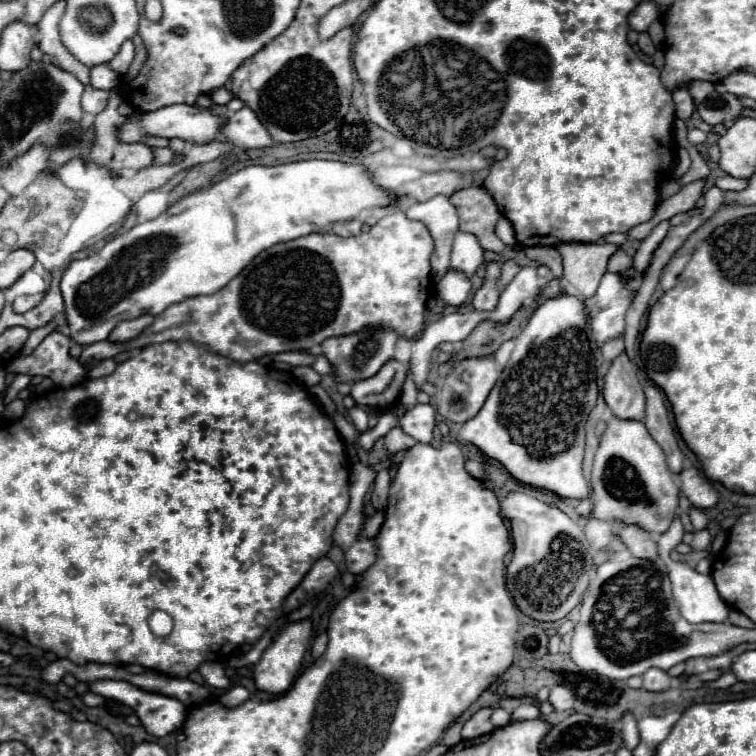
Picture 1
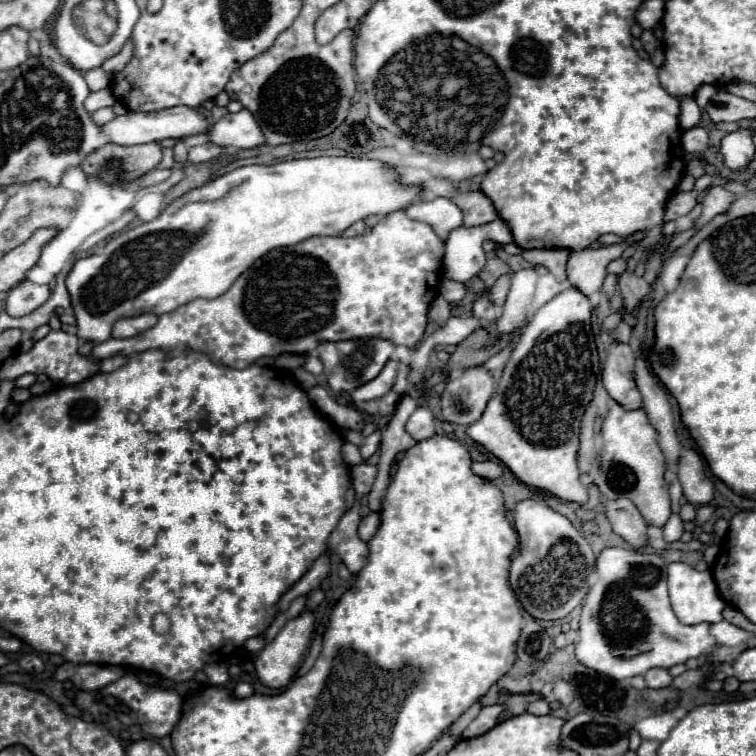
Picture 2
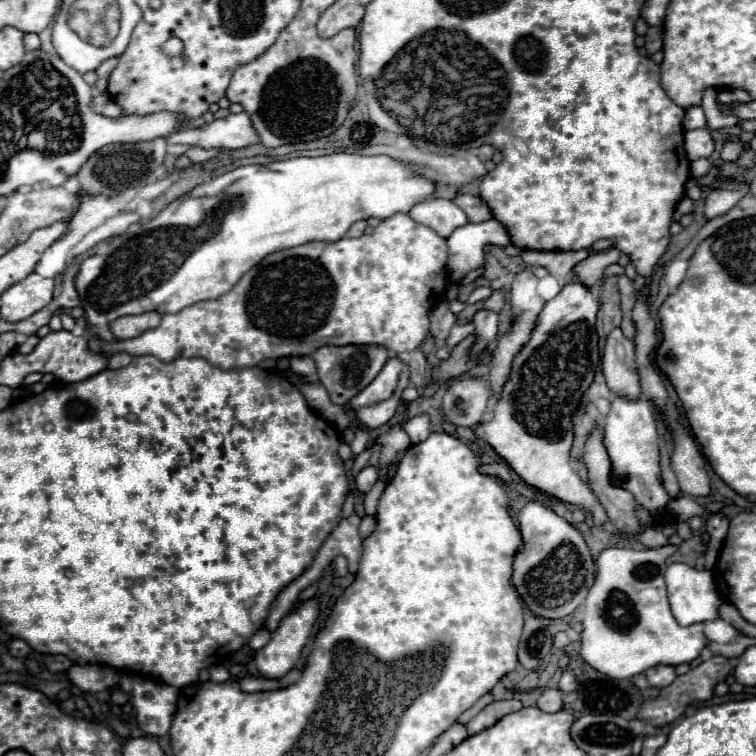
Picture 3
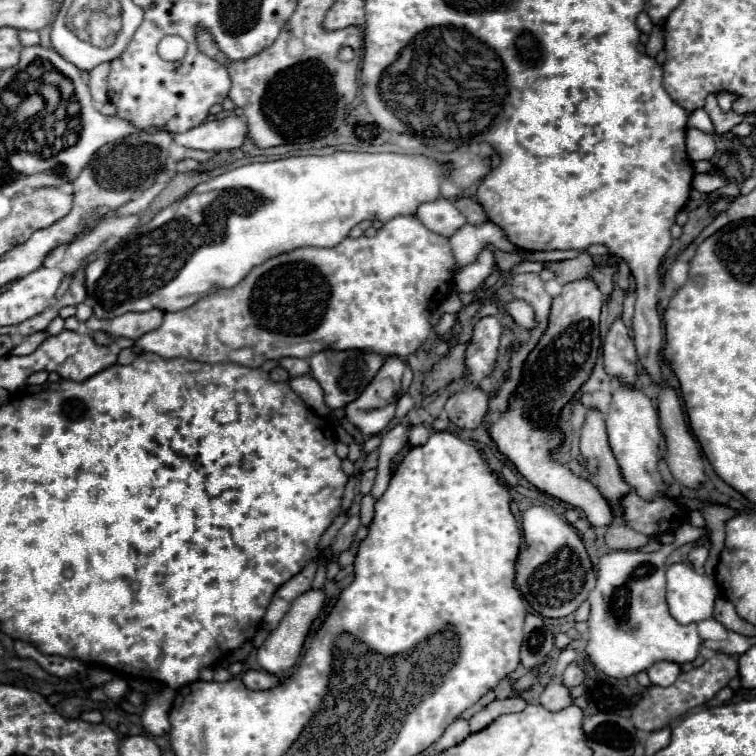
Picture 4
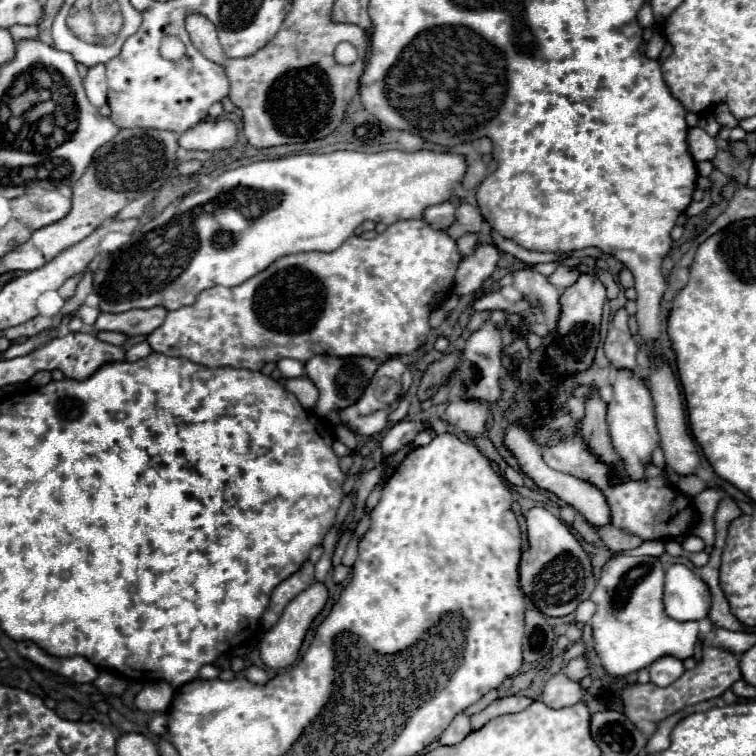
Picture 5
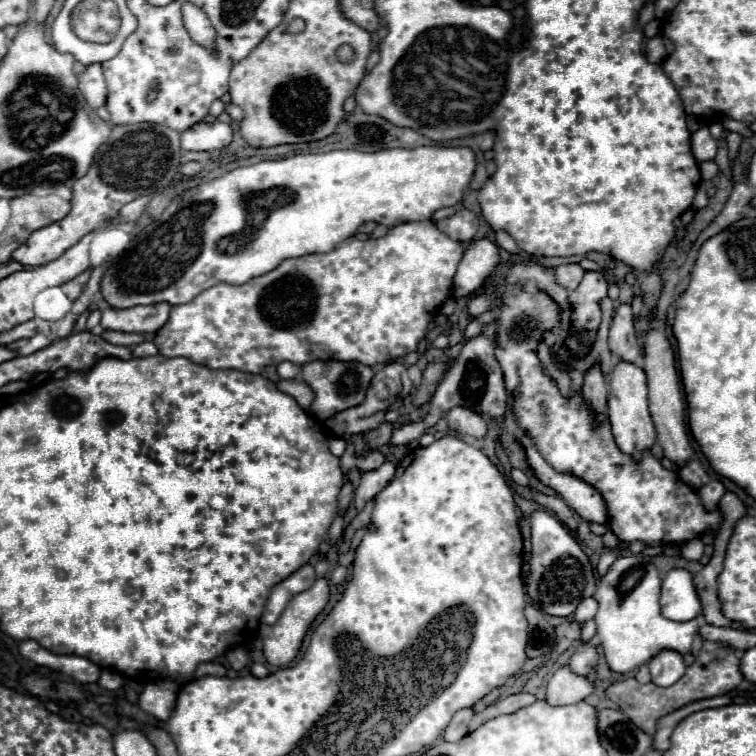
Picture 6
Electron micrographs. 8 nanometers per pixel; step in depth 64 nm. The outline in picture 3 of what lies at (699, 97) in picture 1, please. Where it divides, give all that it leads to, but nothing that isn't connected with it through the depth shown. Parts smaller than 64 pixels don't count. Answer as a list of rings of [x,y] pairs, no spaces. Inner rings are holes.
[[[708,88],[704,92],[702,108],[704,108],[704,114],[706,114],[710,130],[730,128],[730,126],[736,126],[740,122],[740,118],[734,112],[724,112],[724,110],[718,108],[718,104],[716,104],[716,90],[714,88]]]

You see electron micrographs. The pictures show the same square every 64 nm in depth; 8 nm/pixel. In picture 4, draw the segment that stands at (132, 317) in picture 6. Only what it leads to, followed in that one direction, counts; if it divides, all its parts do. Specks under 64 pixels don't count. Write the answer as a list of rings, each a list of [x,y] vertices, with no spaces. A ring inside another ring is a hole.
[[[148,310],[148,312],[126,312],[124,316],[100,320],[92,316],[86,321],[89,330],[104,331],[112,336],[124,338],[140,338],[150,330],[156,330],[162,324],[164,312],[162,310]]]

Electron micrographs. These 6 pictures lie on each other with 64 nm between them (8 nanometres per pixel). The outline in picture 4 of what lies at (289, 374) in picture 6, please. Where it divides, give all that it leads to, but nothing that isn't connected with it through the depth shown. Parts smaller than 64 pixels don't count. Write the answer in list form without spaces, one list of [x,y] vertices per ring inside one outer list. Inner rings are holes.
[[[282,358],[280,366],[290,374],[290,376],[306,376],[310,372],[308,360],[304,358]]]

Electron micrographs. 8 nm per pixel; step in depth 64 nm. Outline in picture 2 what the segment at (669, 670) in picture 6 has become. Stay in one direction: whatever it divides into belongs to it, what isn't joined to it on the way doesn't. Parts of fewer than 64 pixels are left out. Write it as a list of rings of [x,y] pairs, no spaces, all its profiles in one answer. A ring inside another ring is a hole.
[[[652,668],[644,674],[648,688],[666,688],[672,682],[672,676],[666,668]]]

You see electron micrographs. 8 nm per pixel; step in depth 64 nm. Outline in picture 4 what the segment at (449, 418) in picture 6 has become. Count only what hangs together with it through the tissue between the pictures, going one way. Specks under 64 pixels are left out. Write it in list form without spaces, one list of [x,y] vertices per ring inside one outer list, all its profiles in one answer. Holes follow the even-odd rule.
[[[474,388],[474,390],[466,390],[450,396],[444,410],[454,426],[476,430],[484,422],[484,416],[488,412],[488,402],[490,402],[490,396]]]

